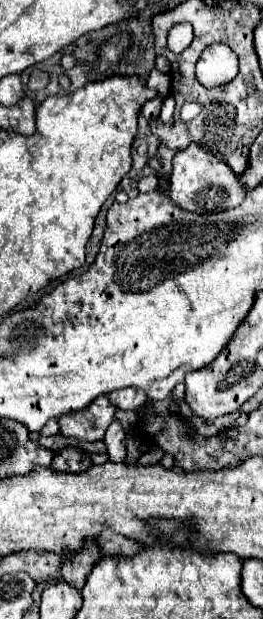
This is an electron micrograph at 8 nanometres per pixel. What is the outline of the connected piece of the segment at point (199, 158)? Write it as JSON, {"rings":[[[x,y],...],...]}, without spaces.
{"rings":[[[193,144],[177,152],[173,158],[173,170],[169,176],[169,198],[175,206],[183,210],[197,214],[213,214],[239,206],[245,198],[245,190],[237,186],[237,176],[233,174],[233,170],[229,170],[225,162],[217,160],[211,152]]]}

